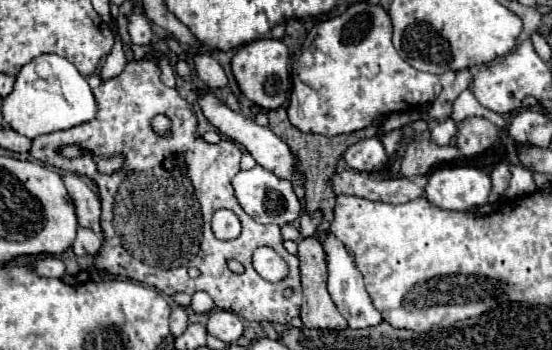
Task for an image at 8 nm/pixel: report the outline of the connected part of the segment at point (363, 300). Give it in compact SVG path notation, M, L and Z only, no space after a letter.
M327 234L325 242L325 252L327 252L327 268L329 268L329 280L327 280L327 288L329 288L329 294L333 298L333 302L337 304L339 312L345 316L345 320L349 322L349 328L369 328L369 326L377 326L383 318L381 318L381 312L375 310L365 286L363 286L363 278L359 274L359 270L355 268L355 262L351 258L351 254L345 250L345 246L333 236L333 234Z

